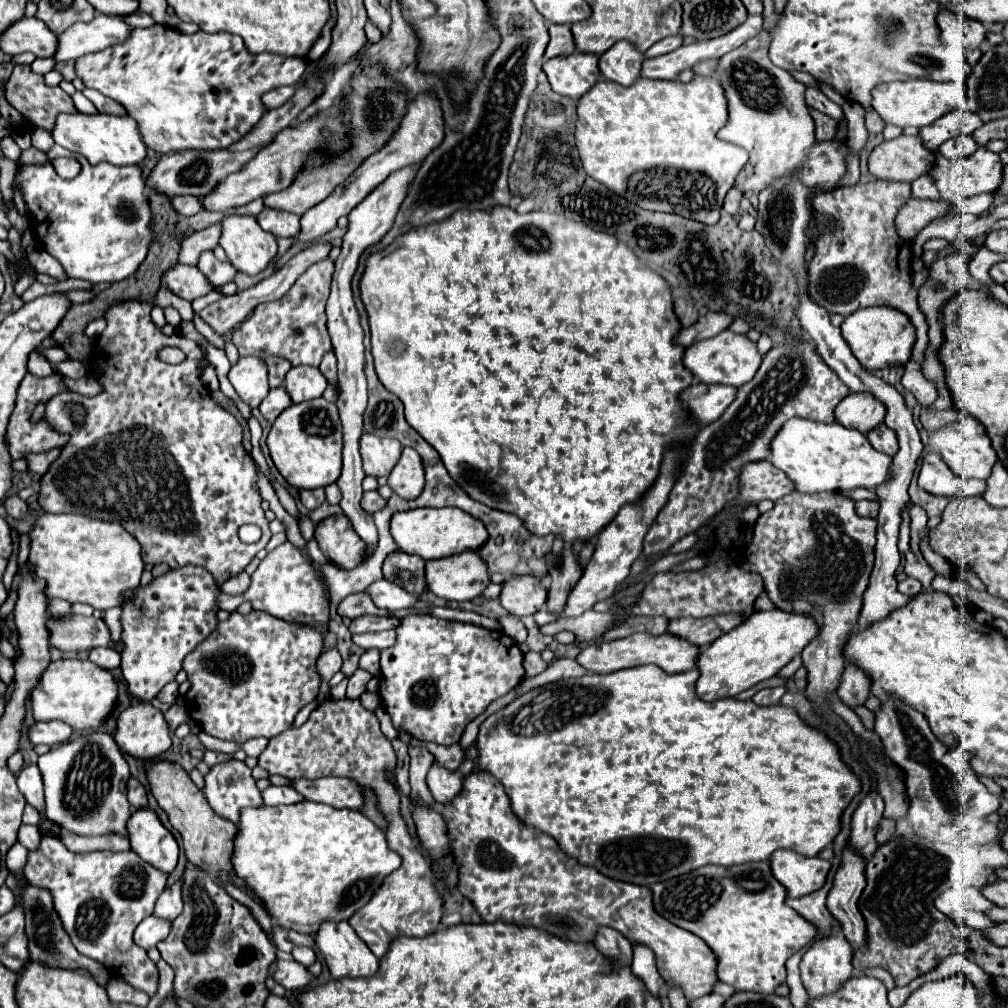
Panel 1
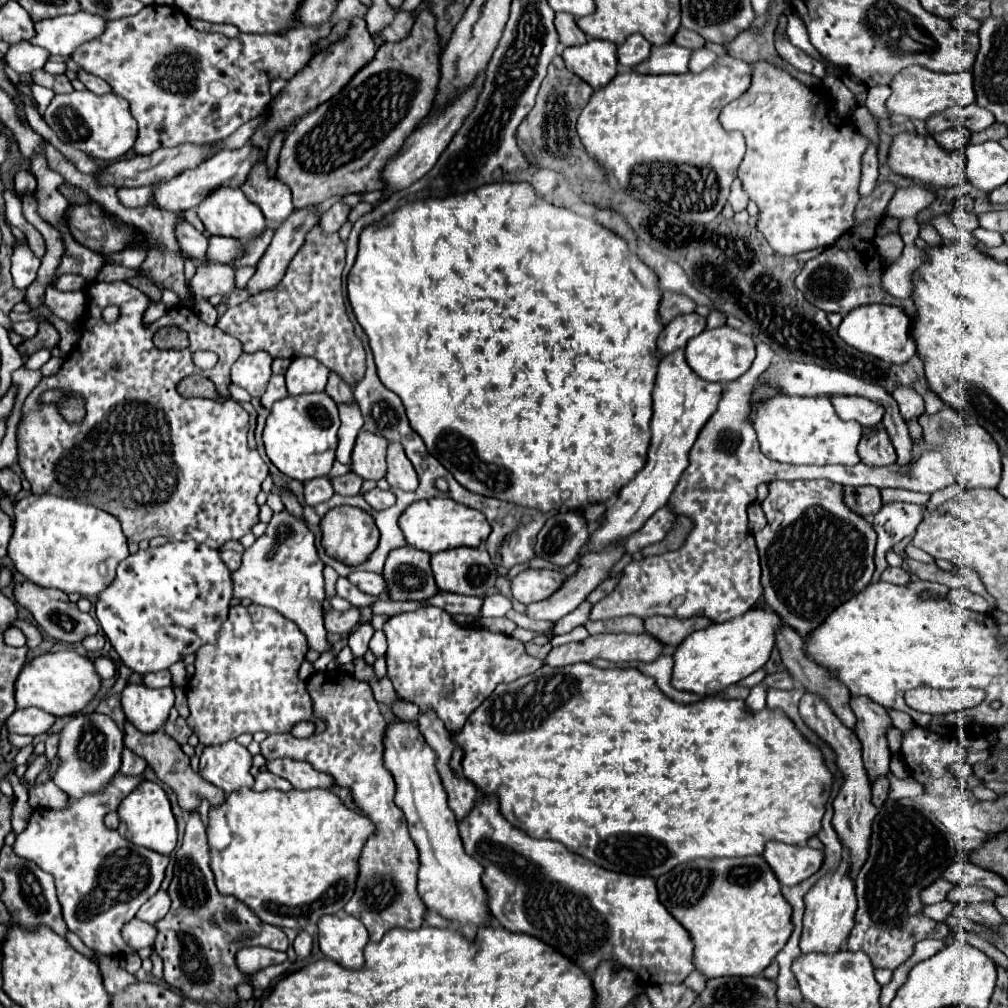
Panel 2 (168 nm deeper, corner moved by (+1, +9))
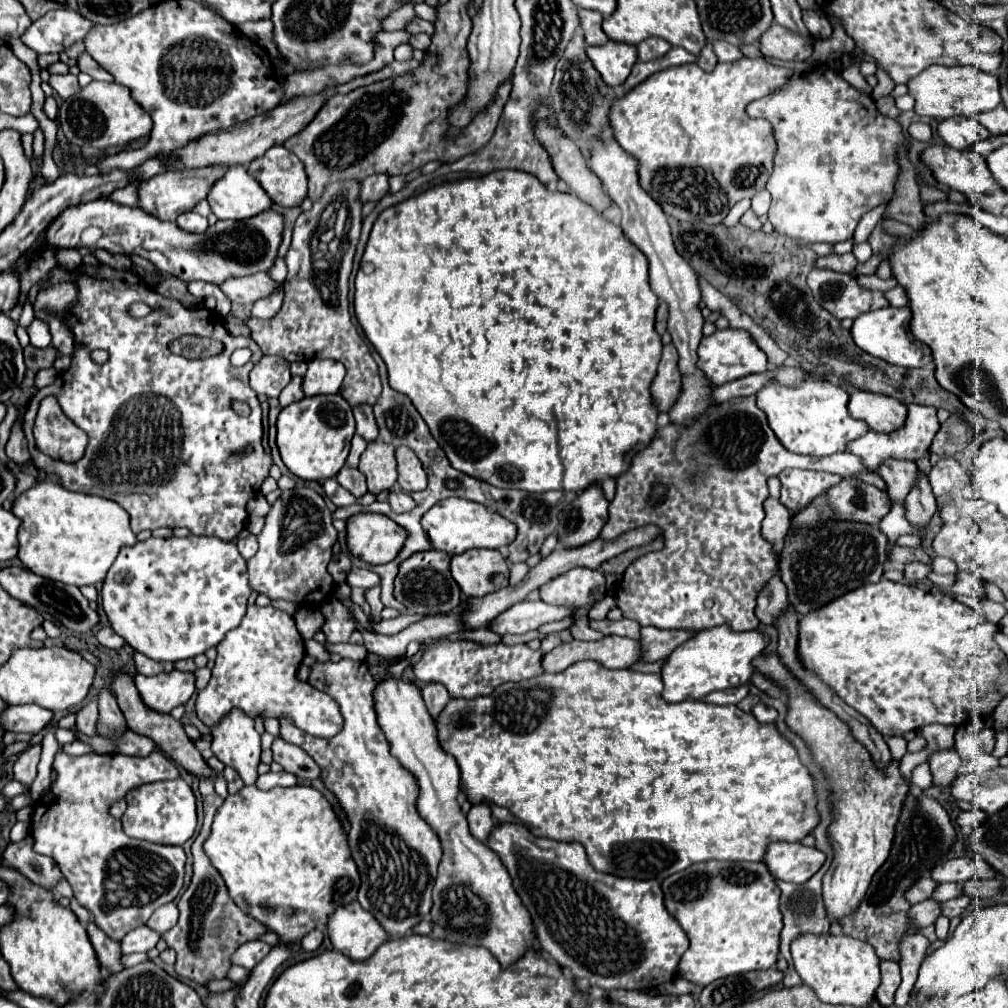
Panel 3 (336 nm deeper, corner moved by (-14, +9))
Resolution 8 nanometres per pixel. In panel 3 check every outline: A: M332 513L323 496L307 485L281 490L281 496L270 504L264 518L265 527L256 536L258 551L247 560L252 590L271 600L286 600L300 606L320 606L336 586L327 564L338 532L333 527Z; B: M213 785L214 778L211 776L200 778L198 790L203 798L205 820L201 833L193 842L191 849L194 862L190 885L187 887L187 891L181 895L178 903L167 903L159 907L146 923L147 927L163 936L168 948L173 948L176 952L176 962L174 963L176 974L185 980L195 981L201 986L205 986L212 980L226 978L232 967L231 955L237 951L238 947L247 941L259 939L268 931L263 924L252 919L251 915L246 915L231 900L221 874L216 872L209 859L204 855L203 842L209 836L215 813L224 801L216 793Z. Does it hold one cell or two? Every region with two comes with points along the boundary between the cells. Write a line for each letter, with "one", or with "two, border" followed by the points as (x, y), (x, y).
A: one
B: two, border (176, 903), (178, 910), (176, 922), (161, 935)

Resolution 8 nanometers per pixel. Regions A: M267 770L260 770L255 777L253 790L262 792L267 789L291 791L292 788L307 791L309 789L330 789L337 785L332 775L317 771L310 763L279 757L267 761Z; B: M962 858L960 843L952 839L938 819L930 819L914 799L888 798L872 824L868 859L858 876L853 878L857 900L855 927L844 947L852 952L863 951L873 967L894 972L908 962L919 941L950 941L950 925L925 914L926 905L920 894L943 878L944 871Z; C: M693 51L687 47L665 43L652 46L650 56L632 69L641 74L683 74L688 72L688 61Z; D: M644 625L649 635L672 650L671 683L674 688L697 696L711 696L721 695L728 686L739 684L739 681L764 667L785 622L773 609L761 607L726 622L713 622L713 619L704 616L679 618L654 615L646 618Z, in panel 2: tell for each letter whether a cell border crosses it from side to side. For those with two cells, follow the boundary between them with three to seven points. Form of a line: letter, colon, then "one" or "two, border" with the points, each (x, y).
A: two, border (266, 770), (285, 778), (292, 787)
B: one
C: one
D: two, border (712, 621), (708, 626), (694, 630), (677, 646), (671, 649)

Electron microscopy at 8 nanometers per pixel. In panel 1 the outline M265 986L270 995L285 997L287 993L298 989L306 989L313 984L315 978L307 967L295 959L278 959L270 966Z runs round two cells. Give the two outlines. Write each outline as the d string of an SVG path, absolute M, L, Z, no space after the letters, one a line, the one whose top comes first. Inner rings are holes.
M278 959L274 962L274 965L275 971L272 978L277 984L281 984L287 993L306 989L315 980L307 967L302 966L295 959Z
M272 964L269 969L269 973L267 976L267 980L265 982L265 986L268 989L268 992L270 992L270 995L277 995L281 997L285 997L287 995L286 989L284 989L281 984L277 984L272 978L273 972L275 971L275 965Z

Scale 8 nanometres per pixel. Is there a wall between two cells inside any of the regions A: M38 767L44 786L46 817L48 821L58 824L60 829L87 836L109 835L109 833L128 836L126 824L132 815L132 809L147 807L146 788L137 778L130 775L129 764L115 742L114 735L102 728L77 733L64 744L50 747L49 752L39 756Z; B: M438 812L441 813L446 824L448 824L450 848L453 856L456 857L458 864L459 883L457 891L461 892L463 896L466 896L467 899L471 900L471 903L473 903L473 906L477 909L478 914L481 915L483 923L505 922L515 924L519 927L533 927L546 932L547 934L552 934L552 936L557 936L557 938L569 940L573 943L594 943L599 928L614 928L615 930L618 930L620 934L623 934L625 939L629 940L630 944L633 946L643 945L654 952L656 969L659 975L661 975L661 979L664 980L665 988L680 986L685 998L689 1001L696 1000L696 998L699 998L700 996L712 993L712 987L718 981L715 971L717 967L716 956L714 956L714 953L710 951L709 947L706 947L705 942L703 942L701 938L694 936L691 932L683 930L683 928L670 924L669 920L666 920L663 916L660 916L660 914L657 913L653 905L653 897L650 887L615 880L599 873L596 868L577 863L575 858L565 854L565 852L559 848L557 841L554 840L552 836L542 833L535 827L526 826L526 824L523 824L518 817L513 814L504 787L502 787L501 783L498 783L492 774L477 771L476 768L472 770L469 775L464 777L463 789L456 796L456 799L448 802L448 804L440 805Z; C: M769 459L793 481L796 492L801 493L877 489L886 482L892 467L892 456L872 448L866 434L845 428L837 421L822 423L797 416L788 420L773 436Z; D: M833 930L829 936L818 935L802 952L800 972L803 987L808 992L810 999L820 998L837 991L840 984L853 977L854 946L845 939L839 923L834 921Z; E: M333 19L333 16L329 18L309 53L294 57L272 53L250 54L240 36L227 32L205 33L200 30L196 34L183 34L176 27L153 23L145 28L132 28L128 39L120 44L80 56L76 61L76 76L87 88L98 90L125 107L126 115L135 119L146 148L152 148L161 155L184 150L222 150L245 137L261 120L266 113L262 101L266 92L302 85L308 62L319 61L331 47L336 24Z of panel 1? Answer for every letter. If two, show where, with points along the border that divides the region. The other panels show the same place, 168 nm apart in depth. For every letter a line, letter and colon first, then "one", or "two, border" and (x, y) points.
A: two, border (130, 775), (126, 783), (126, 798), (132, 808)
B: one
C: one
D: one
E: one

